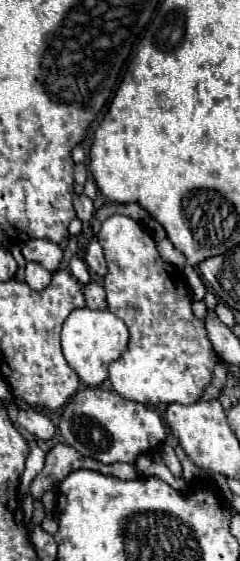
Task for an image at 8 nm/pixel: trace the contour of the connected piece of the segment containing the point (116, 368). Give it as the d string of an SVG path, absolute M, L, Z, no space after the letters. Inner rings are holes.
M112 215L102 223L102 229L98 233L98 241L104 249L104 259L108 273L104 275L104 289L106 289L106 303L108 309L120 317L128 331L130 341L126 351L120 355L120 359L110 363L110 383L114 385L116 393L122 397L142 403L142 405L166 405L166 403L182 403L190 405L200 401L204 389L212 383L214 365L218 363L218 353L214 351L204 321L194 317L192 313L192 297L190 289L180 283L182 279L170 273L170 267L162 261L158 255L154 239L144 231L144 227L126 217L126 215Z

